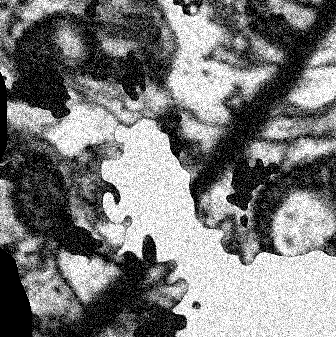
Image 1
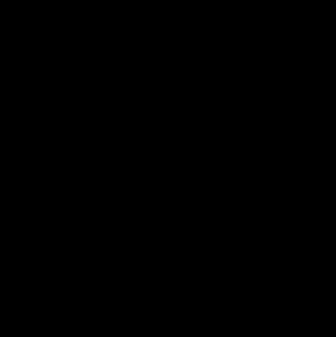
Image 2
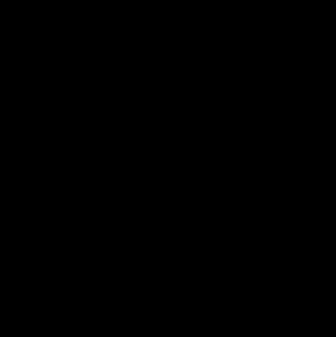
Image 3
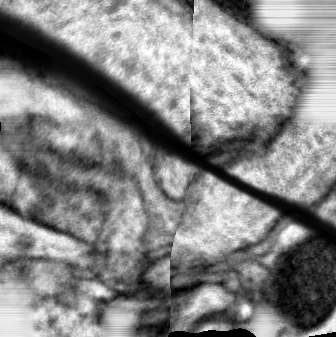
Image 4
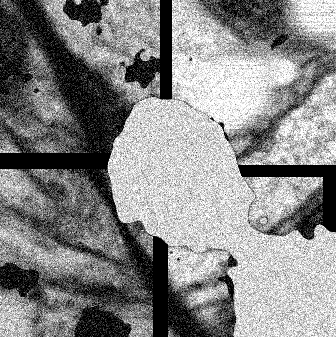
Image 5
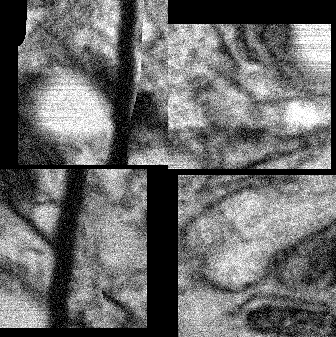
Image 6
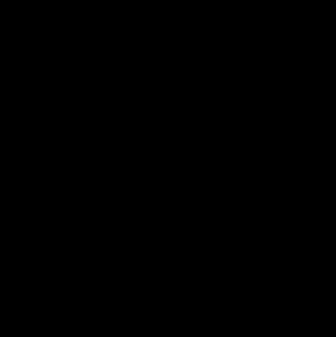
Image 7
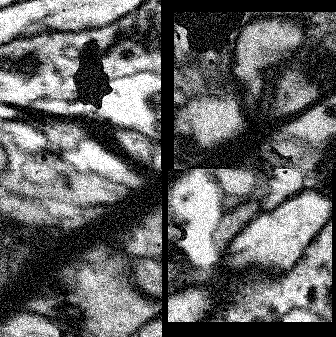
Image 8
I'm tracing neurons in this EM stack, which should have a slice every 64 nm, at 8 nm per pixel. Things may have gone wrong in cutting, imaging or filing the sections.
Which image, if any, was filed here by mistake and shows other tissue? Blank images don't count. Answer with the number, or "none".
none

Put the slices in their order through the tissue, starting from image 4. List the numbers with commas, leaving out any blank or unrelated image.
4, 5, 6, 8, 1

